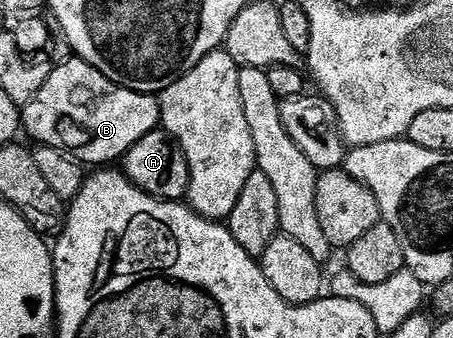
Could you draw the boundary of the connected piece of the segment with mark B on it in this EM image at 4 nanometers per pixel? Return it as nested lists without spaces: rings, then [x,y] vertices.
[[[77,56],[59,61],[51,69],[44,88],[21,111],[22,130],[35,138],[37,145],[63,150],[90,168],[117,163],[136,140],[159,129],[162,121],[162,103],[155,95],[117,86]]]

